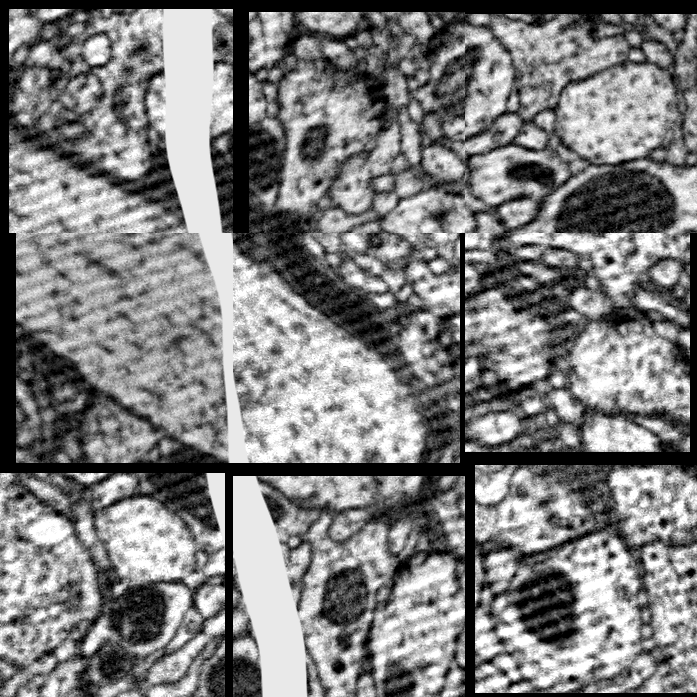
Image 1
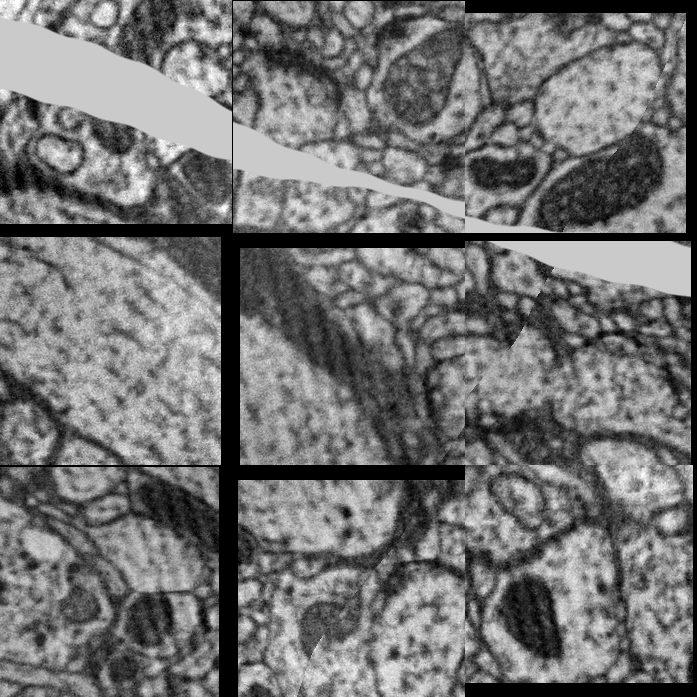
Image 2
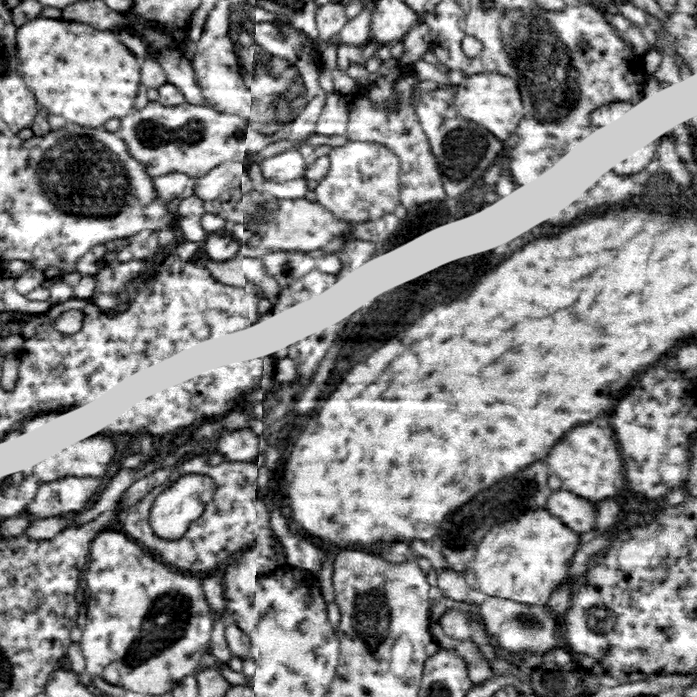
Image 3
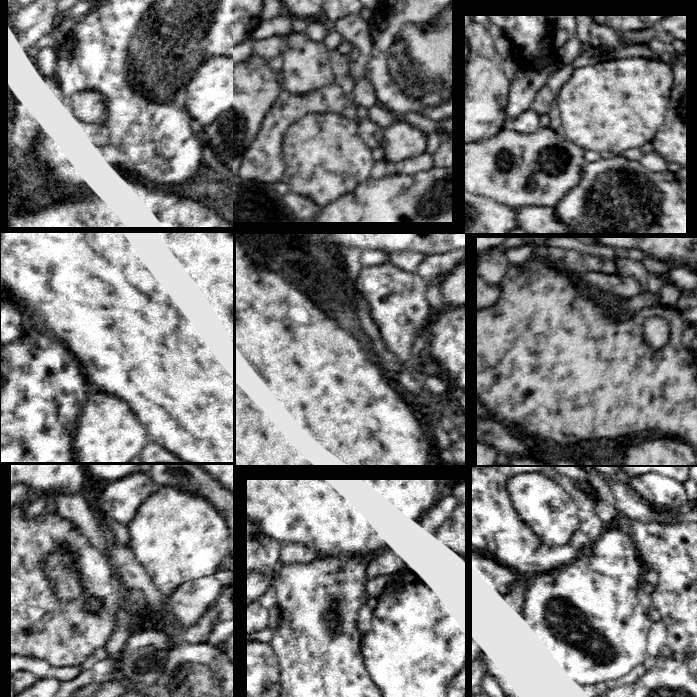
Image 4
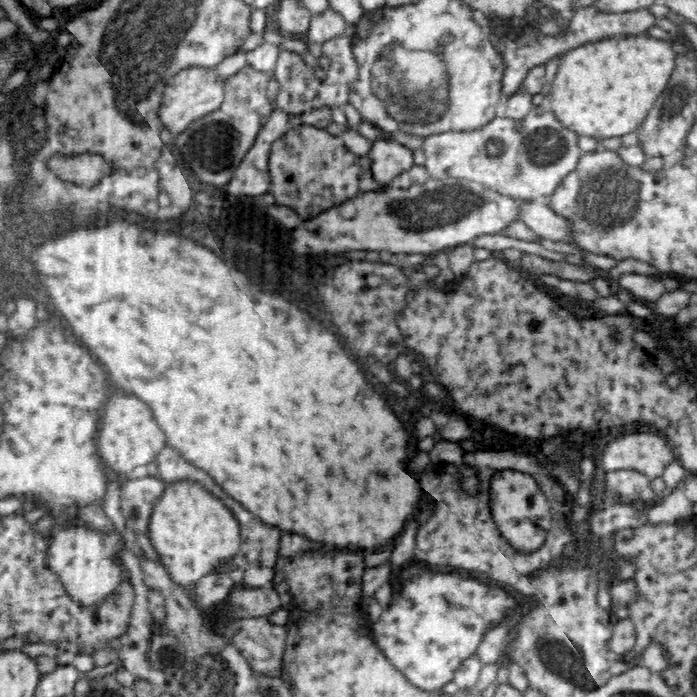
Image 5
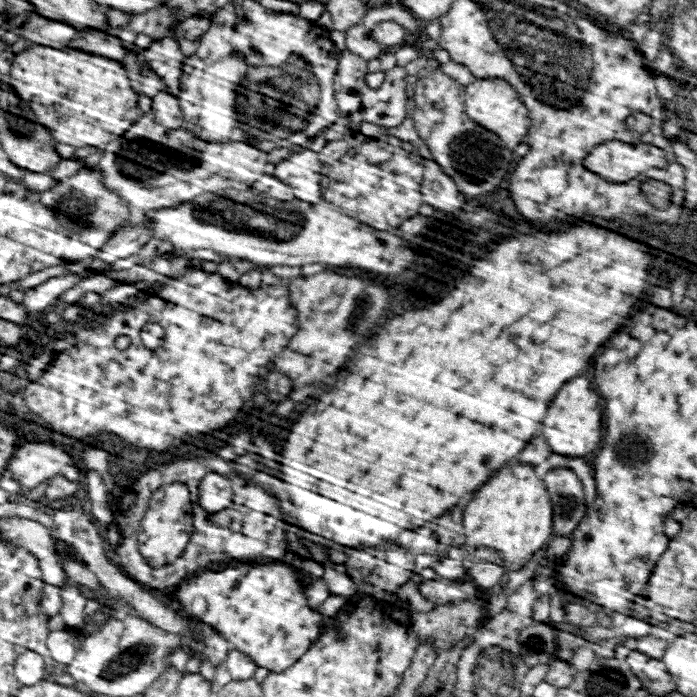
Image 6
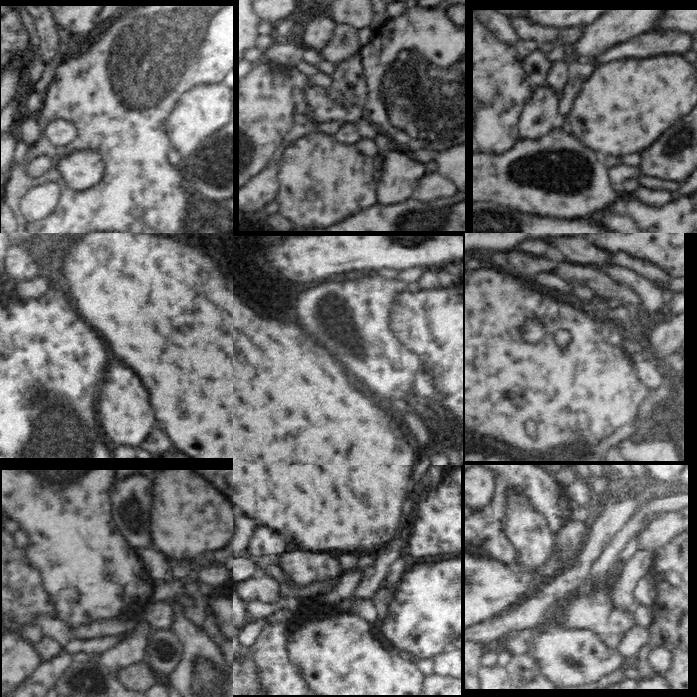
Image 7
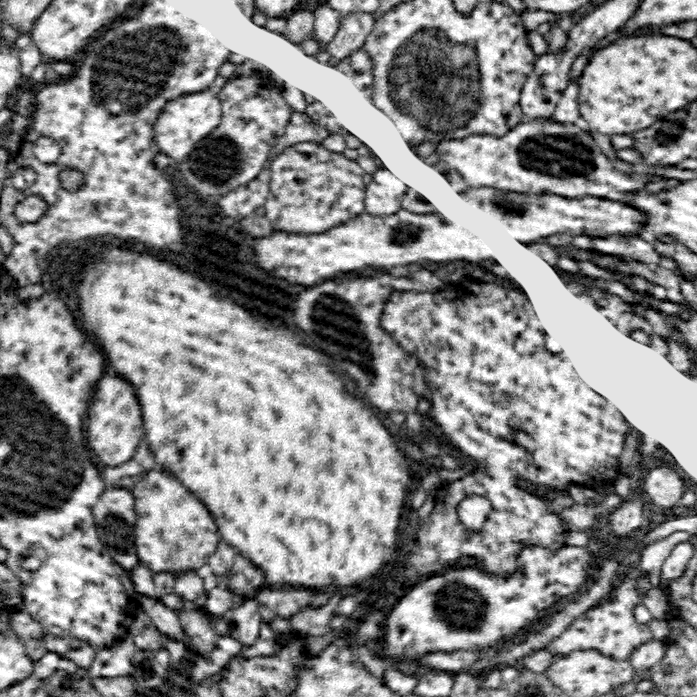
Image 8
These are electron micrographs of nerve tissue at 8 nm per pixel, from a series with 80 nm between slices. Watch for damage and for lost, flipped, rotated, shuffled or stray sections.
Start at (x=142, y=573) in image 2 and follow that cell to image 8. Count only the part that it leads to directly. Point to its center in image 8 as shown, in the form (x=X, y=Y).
(x=173, y=533)

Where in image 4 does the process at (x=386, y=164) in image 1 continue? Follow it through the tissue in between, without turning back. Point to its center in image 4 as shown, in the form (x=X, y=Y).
(x=324, y=159)

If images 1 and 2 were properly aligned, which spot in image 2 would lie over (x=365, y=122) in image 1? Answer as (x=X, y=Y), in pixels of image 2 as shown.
(x=324, y=113)

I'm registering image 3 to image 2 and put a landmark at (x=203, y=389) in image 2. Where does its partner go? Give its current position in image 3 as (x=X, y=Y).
(x=470, y=375)

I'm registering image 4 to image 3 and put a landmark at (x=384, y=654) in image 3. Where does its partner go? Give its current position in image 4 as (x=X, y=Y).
(x=319, y=651)

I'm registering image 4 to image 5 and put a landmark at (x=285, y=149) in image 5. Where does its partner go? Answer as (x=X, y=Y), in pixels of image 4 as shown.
(x=295, y=135)

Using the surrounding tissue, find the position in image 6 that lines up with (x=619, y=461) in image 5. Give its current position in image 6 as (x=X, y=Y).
(x=69, y=471)

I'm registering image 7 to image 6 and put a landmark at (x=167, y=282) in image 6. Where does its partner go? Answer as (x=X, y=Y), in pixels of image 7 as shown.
(x=516, y=278)

